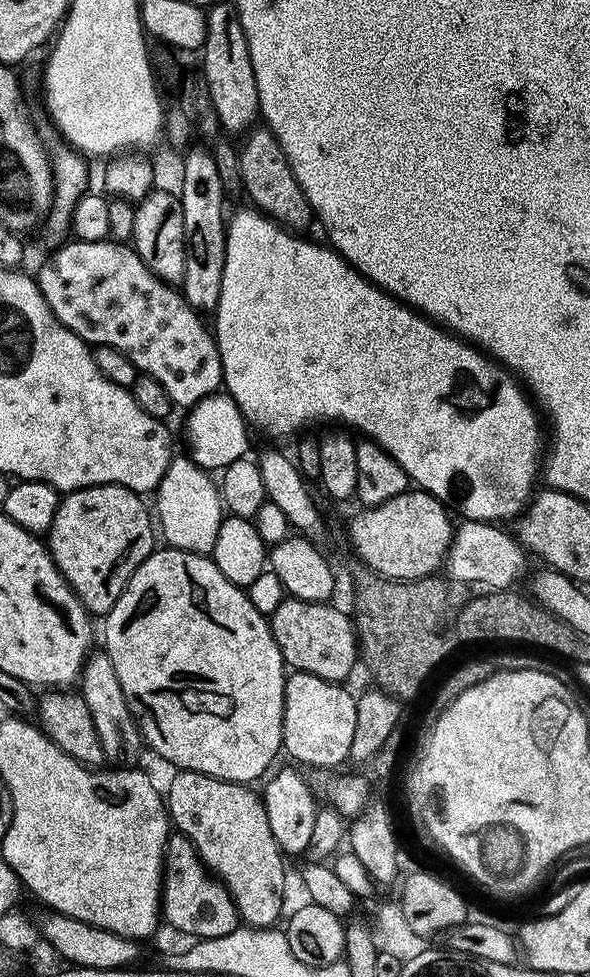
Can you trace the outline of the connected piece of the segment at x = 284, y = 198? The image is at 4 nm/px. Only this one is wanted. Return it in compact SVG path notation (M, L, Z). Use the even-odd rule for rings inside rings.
M256 126L247 133L238 152L241 187L248 192L255 207L294 232L305 231L314 222L314 213L309 200L302 193L293 168L277 142L276 136L266 126Z

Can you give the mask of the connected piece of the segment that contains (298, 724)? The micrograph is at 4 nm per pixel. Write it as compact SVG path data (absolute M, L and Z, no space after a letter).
M293 671L284 681L284 743L285 753L289 752L295 763L310 764L314 768L336 768L352 754L354 726L356 725L356 702L344 689L343 683L323 680L314 674Z

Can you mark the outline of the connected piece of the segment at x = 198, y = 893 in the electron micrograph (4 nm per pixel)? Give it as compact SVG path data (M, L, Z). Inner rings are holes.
M173 831L164 847L162 865L162 920L188 936L207 942L230 934L241 923L240 913L227 888L204 866L188 837Z

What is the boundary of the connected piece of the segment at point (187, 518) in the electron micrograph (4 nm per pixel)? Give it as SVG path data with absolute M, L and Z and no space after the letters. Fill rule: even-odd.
M176 458L168 465L166 474L160 479L159 488L154 492L154 516L158 521L159 535L165 545L187 552L211 553L222 519L220 490L217 481L211 478L213 477L207 471L189 458Z

